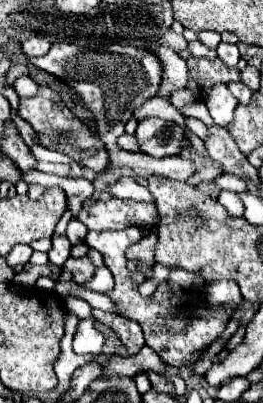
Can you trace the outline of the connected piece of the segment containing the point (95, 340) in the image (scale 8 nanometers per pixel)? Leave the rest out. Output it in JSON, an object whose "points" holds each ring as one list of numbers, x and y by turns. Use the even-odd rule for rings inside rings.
{"points":[[83,319,79,323,79,329,75,333,75,339,73,339,73,351,79,353,79,355,101,355,101,349,103,349,103,343,105,343,105,337,93,327,93,321,91,319]]}

